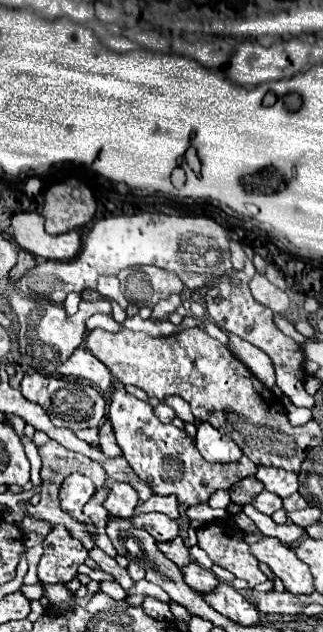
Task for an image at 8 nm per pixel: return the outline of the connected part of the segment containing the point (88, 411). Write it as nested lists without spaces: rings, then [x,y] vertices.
[[[38,372],[26,374],[22,380],[22,396],[28,398],[34,404],[40,404],[48,414],[58,418],[58,424],[64,428],[70,428],[72,432],[78,432],[82,428],[98,428],[104,422],[104,398],[88,384],[62,380],[62,378],[50,378],[42,376]]]

